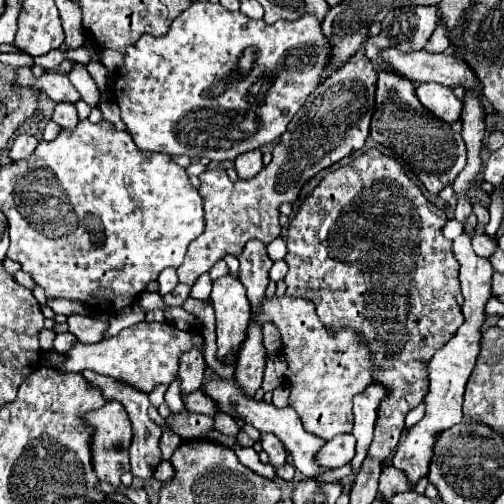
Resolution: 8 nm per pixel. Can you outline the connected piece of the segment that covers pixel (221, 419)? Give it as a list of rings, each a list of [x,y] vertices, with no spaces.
[[[215,414],[215,430],[219,430],[225,436],[237,436],[239,426],[233,422],[233,418],[229,414]]]

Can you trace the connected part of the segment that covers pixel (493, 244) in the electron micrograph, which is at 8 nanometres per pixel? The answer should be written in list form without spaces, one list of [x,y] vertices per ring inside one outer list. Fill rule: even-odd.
[[[477,232],[473,236],[473,250],[475,254],[483,256],[483,258],[489,258],[497,248],[497,236],[489,236],[485,232]]]

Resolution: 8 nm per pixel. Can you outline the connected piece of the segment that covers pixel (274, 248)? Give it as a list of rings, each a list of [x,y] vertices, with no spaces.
[[[275,238],[271,244],[267,244],[267,252],[269,252],[269,258],[271,258],[271,260],[283,260],[285,254],[287,254],[285,240]]]

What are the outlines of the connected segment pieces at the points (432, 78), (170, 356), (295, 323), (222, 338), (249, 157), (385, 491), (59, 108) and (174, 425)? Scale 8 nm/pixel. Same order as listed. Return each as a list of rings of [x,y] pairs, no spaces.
[[[393,48],[381,50],[381,58],[385,58],[387,66],[393,66],[401,76],[409,78],[411,82],[437,82],[443,86],[453,88],[455,84],[463,84],[465,88],[481,90],[481,84],[469,70],[469,66],[457,62],[447,52],[431,54],[427,50],[417,50],[409,54],[401,54]]]
[[[139,322],[139,324],[129,326],[129,328],[121,330],[117,336],[103,340],[99,344],[77,342],[65,354],[65,362],[61,366],[55,366],[55,370],[61,370],[61,372],[93,370],[97,374],[111,376],[117,382],[129,384],[129,386],[149,394],[159,384],[169,386],[179,376],[177,366],[181,360],[181,354],[185,350],[191,350],[191,346],[199,346],[199,350],[203,350],[205,338],[201,332],[179,330],[169,322]]]
[[[273,298],[263,302],[263,310],[257,316],[261,324],[267,320],[277,324],[283,340],[283,356],[287,358],[289,370],[285,374],[287,382],[293,386],[289,396],[289,406],[295,408],[307,432],[331,440],[337,434],[353,430],[351,400],[355,394],[363,392],[373,384],[373,366],[369,360],[369,348],[361,338],[349,328],[329,334],[315,314],[313,302],[305,298]]]
[[[225,274],[213,282],[211,302],[217,316],[217,358],[237,352],[245,340],[245,332],[251,320],[251,306],[245,296],[245,288],[237,276]]]
[[[259,150],[245,152],[245,154],[241,154],[241,156],[235,160],[235,170],[237,170],[239,180],[255,178],[257,172],[261,172],[261,168],[263,168],[263,160],[261,160],[261,152],[259,152]]]
[[[385,466],[381,472],[381,478],[379,478],[379,494],[385,500],[389,500],[389,498],[393,498],[393,494],[407,492],[407,490],[413,490],[413,486],[411,486],[409,478],[405,478],[405,472],[397,470],[395,466]]]
[[[67,102],[57,104],[51,120],[57,122],[61,128],[73,128],[73,126],[77,126],[79,116],[77,116],[77,108],[75,108],[75,104],[67,104]]]
[[[181,412],[169,416],[169,426],[173,432],[177,432],[183,440],[193,438],[205,438],[209,430],[213,430],[213,416],[193,414],[193,412]]]

